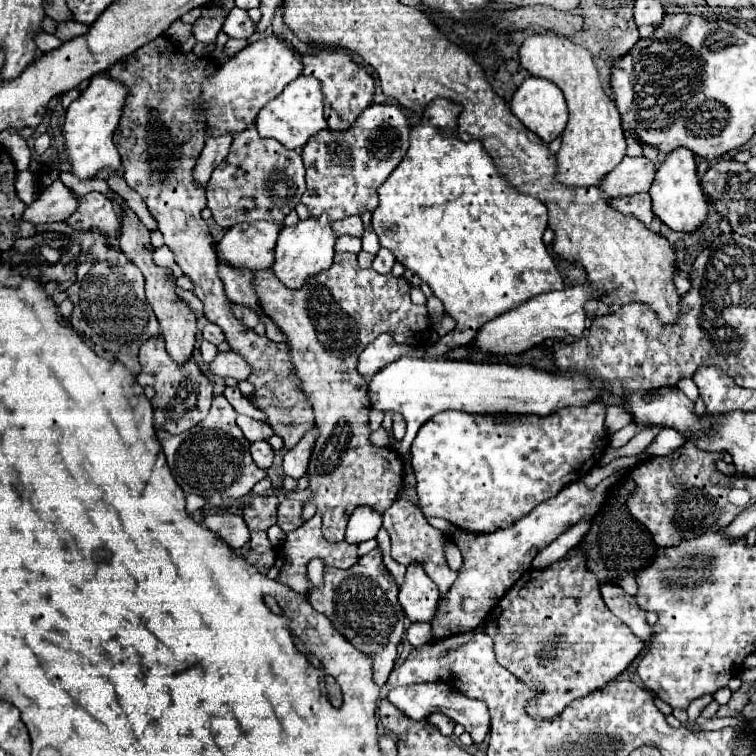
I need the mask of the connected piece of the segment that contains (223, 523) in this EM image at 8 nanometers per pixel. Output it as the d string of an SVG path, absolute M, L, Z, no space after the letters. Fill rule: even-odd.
M211 514L203 520L203 524L219 534L233 550L243 548L249 542L249 530L241 516L237 514Z

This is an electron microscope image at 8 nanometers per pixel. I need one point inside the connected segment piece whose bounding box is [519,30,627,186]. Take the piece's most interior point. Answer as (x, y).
(593, 142)

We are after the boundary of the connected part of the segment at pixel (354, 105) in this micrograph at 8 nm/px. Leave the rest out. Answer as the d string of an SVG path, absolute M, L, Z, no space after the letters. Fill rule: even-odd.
M323 50L315 56L305 54L305 56L301 56L301 62L305 66L303 74L313 76L323 84L325 118L329 122L329 128L335 132L349 130L355 124L355 120L361 116L361 112L367 106L371 106L371 102L373 102L375 82L371 78L371 74L363 66L355 64L347 52L337 52L337 50L333 50L333 52Z

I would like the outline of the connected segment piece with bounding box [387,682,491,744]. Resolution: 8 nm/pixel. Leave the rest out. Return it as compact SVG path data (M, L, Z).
M437 682L437 684L415 684L415 686L403 686L403 688L393 688L387 694L387 700L397 706L405 716L413 718L413 720L423 720L433 712L443 712L445 716L453 718L457 724L461 724L467 732L471 732L471 738L475 744L483 742L483 738L489 732L491 726L491 716L489 716L489 708L485 702L481 700L471 700L465 694L451 690L451 686L447 686L445 682Z

